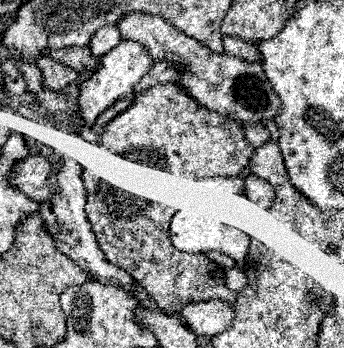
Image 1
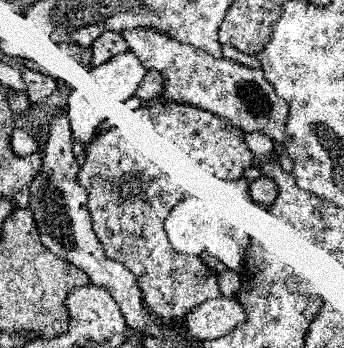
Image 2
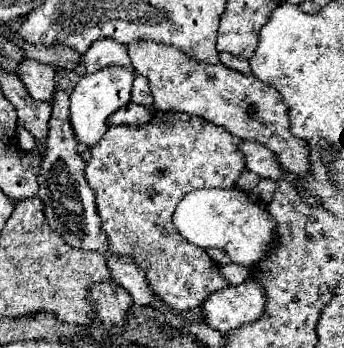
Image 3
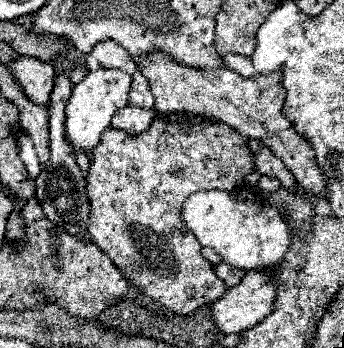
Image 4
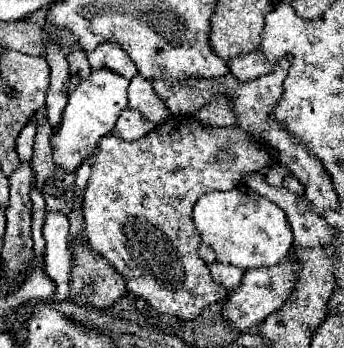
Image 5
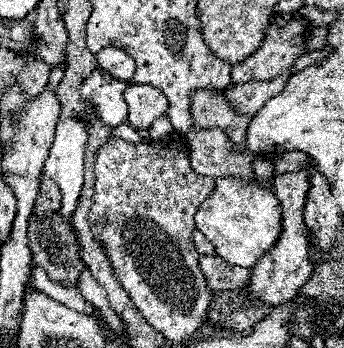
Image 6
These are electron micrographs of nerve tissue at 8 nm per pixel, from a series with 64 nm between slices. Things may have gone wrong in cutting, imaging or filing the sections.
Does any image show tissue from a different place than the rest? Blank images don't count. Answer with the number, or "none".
none

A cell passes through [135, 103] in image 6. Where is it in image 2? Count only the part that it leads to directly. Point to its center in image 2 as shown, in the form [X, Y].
[150, 88]

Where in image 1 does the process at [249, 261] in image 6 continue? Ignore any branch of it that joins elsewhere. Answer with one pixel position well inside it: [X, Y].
[201, 228]

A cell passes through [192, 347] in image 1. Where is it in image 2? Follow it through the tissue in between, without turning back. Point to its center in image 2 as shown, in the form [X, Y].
[60, 209]

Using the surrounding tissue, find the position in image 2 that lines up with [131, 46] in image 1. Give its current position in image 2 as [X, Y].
[131, 51]

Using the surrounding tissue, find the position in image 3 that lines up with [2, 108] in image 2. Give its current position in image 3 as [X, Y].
[5, 105]

